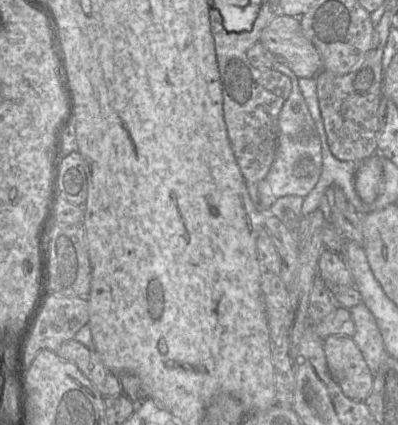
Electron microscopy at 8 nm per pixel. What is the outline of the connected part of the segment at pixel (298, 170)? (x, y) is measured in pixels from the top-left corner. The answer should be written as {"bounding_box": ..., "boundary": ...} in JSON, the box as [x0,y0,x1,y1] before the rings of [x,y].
{"bounding_box":[249,79,322,208],"boundary":[[[292,79],[292,91],[285,101],[278,117],[278,147],[275,160],[264,179],[249,186],[252,198],[258,207],[268,208],[277,199],[285,196],[305,197],[317,184],[322,171],[322,141],[316,124],[311,117],[305,99],[299,89],[298,79]]]}

